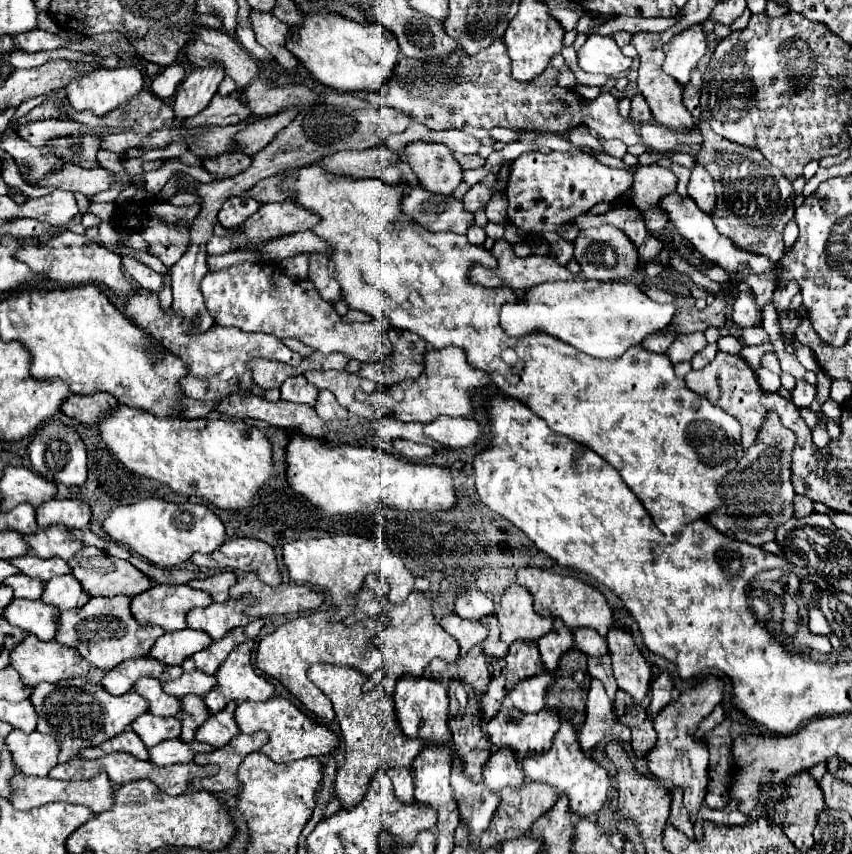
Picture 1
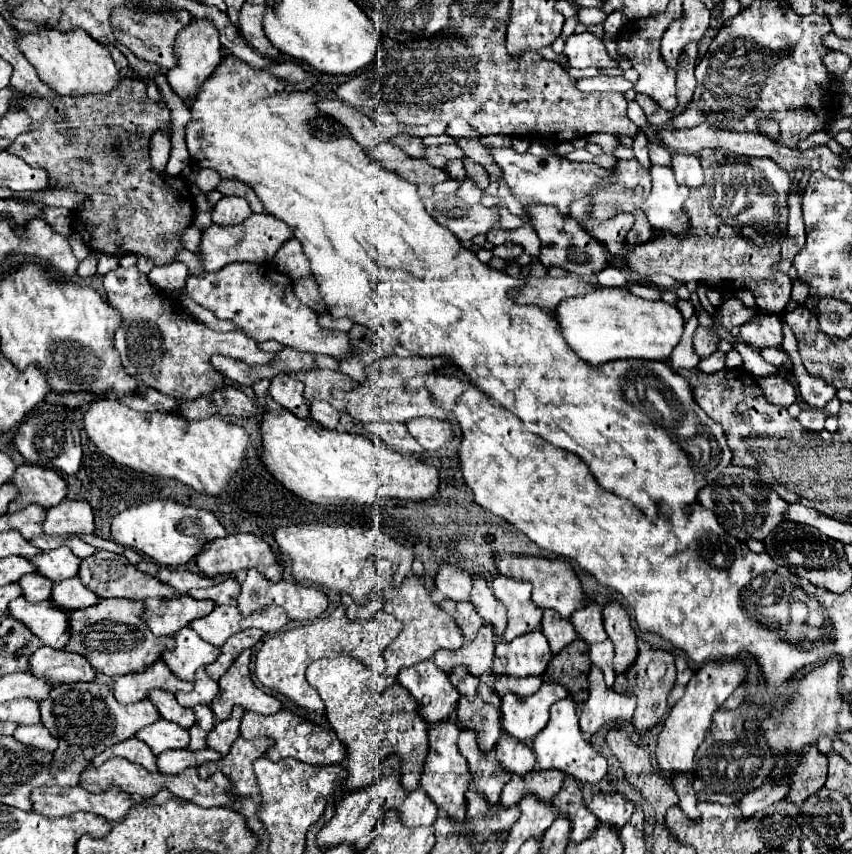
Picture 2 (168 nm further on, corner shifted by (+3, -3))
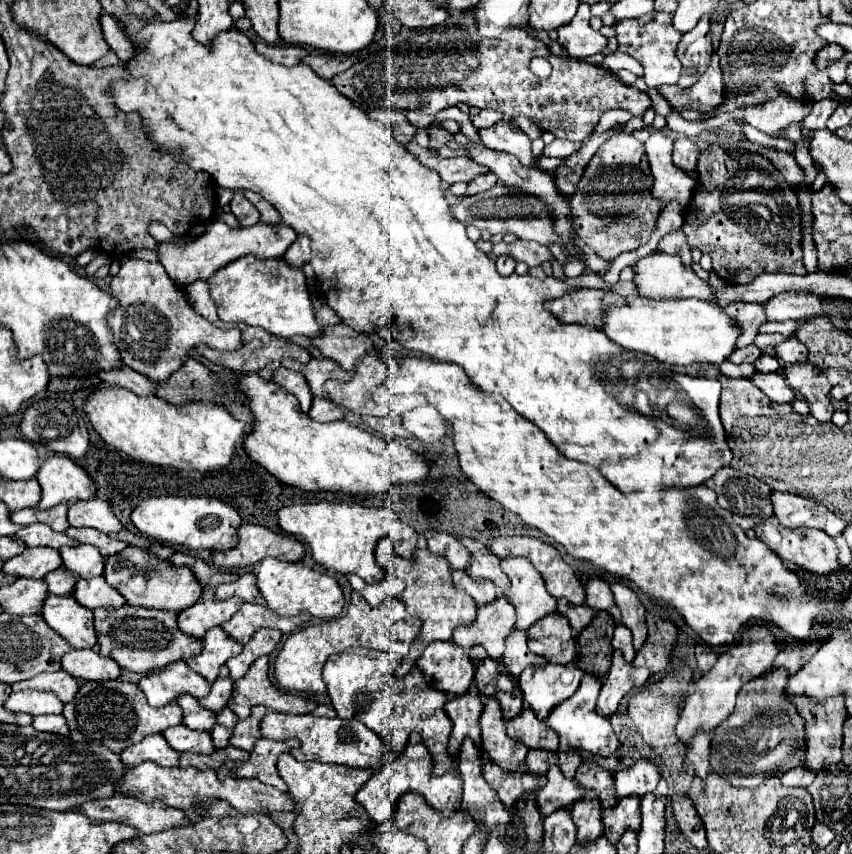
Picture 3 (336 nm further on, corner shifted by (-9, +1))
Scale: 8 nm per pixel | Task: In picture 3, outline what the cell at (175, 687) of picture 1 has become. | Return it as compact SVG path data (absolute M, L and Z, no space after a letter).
M221 667L217 681L211 685L211 693L207 697L203 697L199 703L209 711L219 713L227 705L227 701L231 697L231 689L233 689L233 679L229 675L229 669Z

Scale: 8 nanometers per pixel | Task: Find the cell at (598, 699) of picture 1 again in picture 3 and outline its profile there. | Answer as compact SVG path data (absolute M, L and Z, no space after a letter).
M615 651L611 669L609 669L609 673L605 677L605 683L603 683L599 699L597 699L599 713L603 713L605 717L611 717L617 711L621 699L631 689L643 687L643 683L649 679L649 675L651 675L649 669L633 667L631 663L625 661L621 651Z

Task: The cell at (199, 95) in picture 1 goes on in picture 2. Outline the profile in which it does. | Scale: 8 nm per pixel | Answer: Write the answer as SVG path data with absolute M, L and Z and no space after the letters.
M193 19L193 23L187 29L183 29L183 33L179 33L179 45L175 49L179 49L179 65L175 69L167 71L167 81L169 81L171 89L187 103L197 97L203 81L207 81L211 77L211 73L219 67L219 63L223 59L217 29L207 19L205 21Z

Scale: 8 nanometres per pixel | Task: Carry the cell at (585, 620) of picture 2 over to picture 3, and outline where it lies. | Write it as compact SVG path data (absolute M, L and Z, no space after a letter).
M597 575L589 577L587 585L585 585L585 603L589 607L593 607L595 611L607 611L615 617L615 623L619 623L619 609L613 601L613 593L609 589L609 583Z

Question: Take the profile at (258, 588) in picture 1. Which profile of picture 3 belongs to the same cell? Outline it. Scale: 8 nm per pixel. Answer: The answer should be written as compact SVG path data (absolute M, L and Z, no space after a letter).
M267 557L257 569L257 585L267 601L267 607L279 615L309 613L317 619L335 619L345 607L345 597L339 583L327 573L305 567L303 561L287 563L275 557Z

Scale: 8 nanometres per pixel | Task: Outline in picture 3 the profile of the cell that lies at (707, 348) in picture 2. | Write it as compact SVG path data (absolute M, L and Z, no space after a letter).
M731 303L723 309L725 313L729 313L729 317L739 325L739 329L743 331L743 335L737 341L737 347L747 347L755 341L755 337L759 335L759 325L765 323L765 313L763 307L759 303Z

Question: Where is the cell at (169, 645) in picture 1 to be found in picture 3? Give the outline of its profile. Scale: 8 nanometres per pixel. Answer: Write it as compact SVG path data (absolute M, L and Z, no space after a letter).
M211 629L203 639L203 651L199 657L187 661L187 665L203 675L209 683L213 683L219 675L219 669L225 665L227 659L239 655L243 649L241 643L231 639L223 629Z

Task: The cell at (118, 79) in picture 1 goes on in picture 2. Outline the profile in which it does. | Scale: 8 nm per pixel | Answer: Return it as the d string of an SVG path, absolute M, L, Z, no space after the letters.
M41 25L31 35L19 35L19 47L27 61L37 69L39 77L59 95L105 95L119 87L121 73L115 67L109 51L83 33L83 29L75 29L75 33L59 33Z

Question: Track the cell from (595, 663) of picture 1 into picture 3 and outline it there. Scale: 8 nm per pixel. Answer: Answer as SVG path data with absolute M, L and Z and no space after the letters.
M617 625L615 635L613 635L613 649L621 649L627 661L633 661L635 657L635 647L633 647L633 637L631 631L625 625Z

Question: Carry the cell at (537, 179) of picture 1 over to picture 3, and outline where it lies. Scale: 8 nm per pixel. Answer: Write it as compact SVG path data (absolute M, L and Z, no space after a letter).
M497 123L493 127L487 129L479 129L479 139L495 149L495 151L505 151L511 153L515 157L519 157L519 161L523 161L525 165L533 165L533 153L531 153L531 139L515 125L511 123Z

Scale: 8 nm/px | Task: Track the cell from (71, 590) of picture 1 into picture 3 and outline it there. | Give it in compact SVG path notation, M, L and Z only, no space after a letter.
M93 577L93 579L79 579L75 585L73 597L77 599L79 605L87 609L97 609L97 607L113 607L119 609L123 607L125 599L109 587L103 577Z

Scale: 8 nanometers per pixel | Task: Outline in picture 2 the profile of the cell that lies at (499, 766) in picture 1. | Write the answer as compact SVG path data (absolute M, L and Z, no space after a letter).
M501 737L495 745L495 759L509 775L525 775L535 767L535 755L531 749L511 737Z

